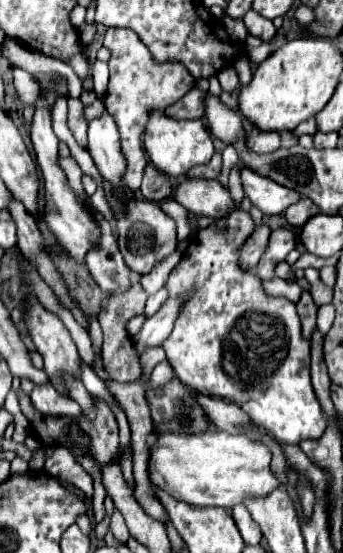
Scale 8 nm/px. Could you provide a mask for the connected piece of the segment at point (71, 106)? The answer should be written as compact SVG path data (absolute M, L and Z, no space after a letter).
M70 98L68 100L68 128L74 136L74 140L86 148L88 142L86 142L86 130L88 130L88 120L84 118L84 104L80 100L74 100Z

